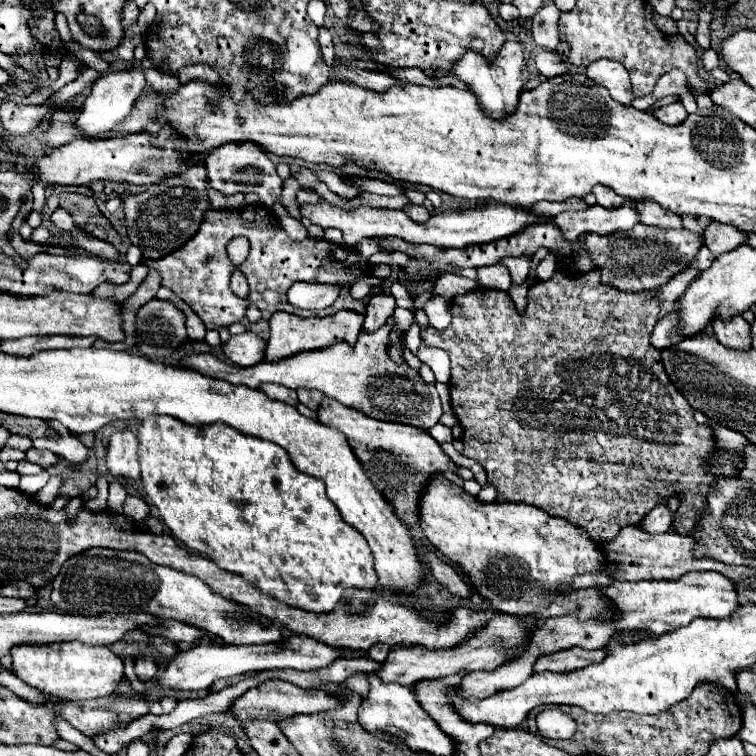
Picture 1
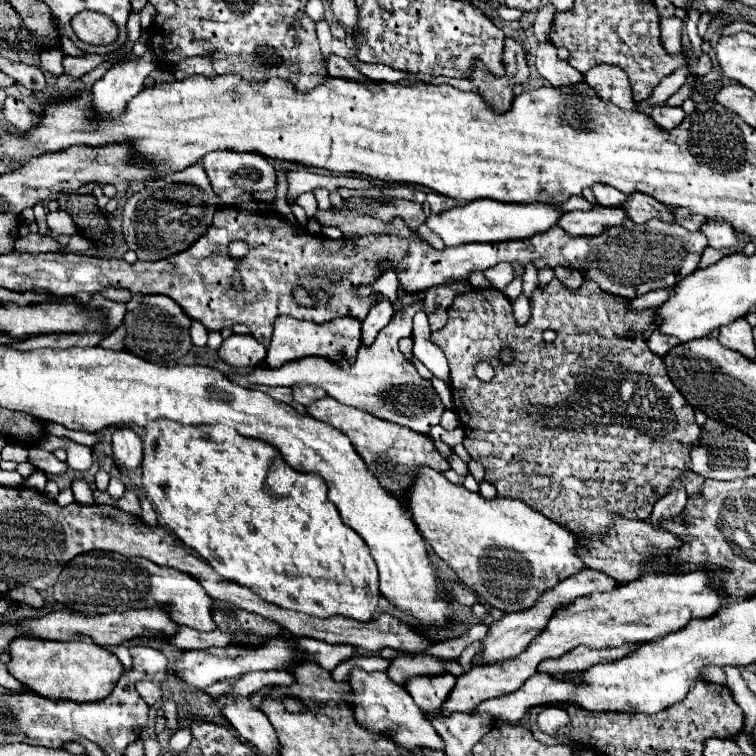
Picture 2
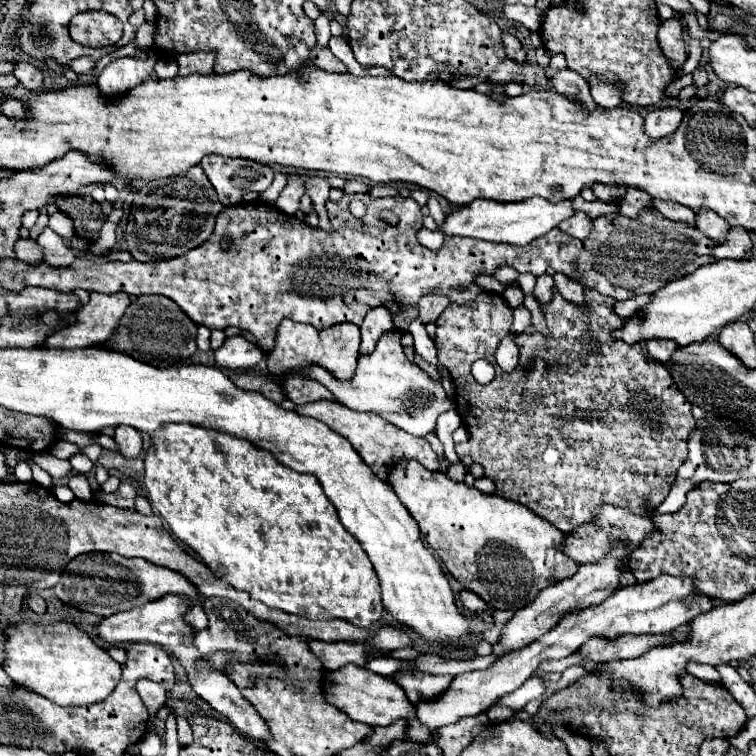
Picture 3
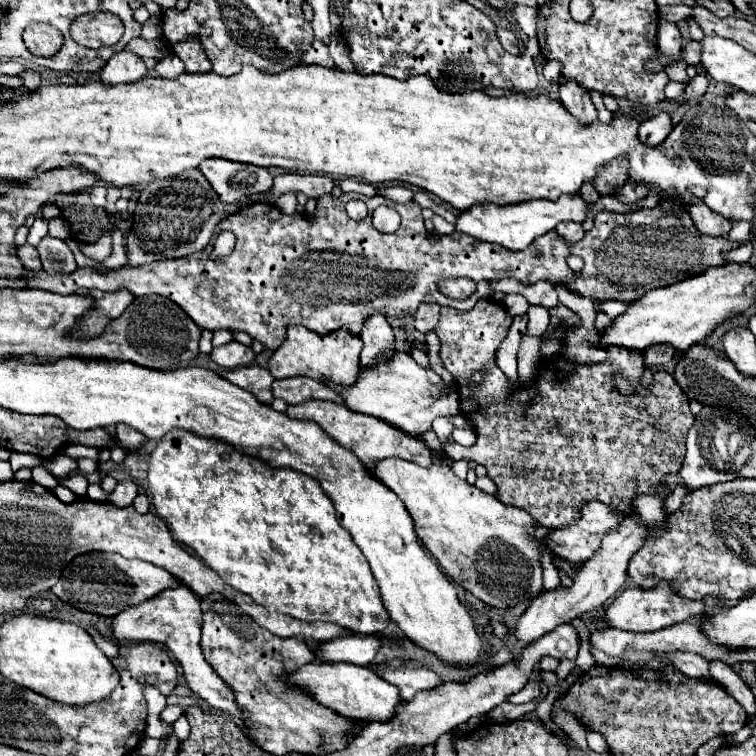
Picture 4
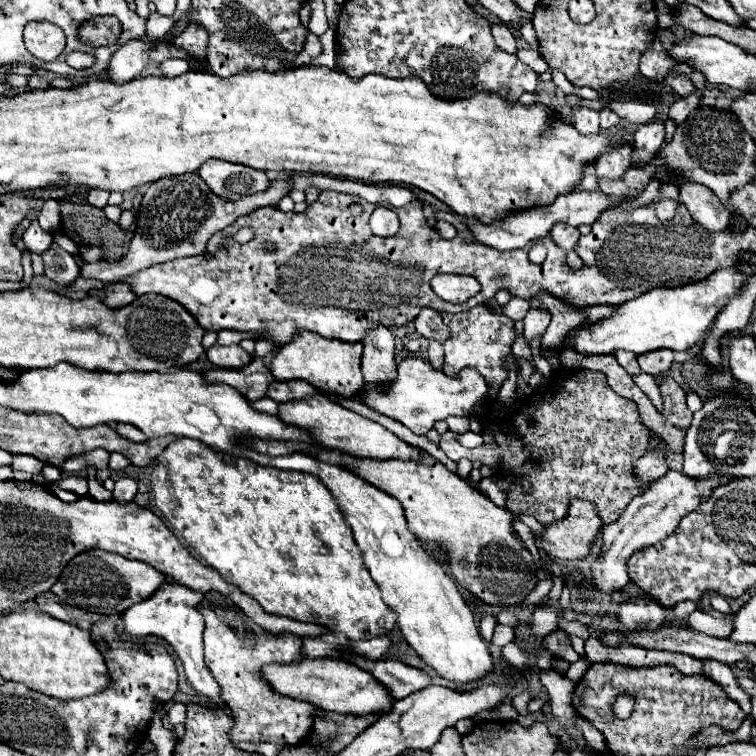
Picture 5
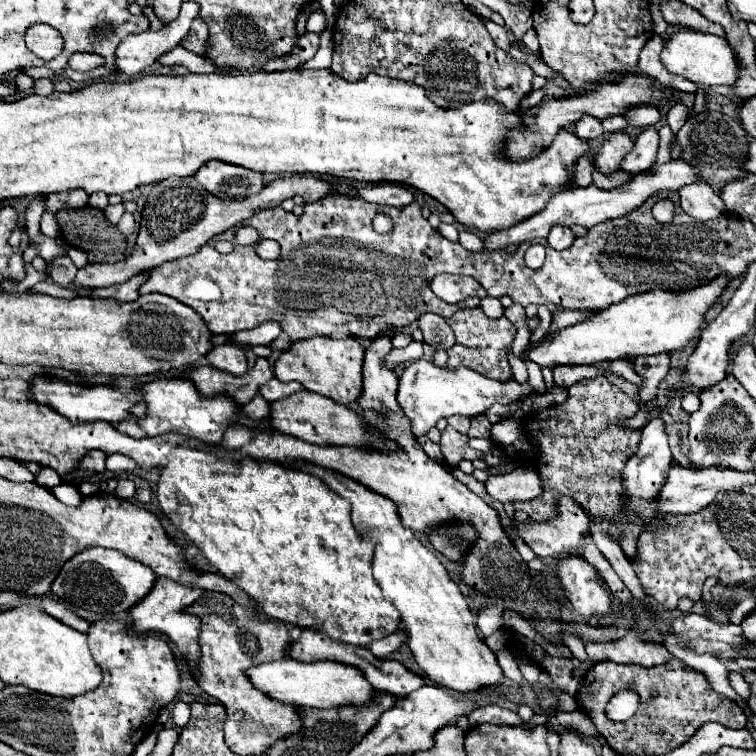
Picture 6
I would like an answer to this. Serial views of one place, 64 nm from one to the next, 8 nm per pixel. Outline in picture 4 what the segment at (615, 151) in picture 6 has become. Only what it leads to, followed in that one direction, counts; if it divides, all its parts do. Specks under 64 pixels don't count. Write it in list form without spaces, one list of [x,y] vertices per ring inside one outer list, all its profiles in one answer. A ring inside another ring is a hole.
[[[608,164],[608,168],[604,168],[604,172],[598,172],[596,180],[592,180],[600,196],[614,196],[616,188],[624,186],[624,182],[626,182],[624,164]]]

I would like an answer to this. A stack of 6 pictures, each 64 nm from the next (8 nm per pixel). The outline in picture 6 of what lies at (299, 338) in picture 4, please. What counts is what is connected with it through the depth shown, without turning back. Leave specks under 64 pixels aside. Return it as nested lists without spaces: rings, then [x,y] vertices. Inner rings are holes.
[[[312,336],[294,342],[274,362],[274,376],[280,382],[300,382],[306,390],[332,398],[338,404],[350,404],[358,400],[362,392],[362,360],[364,348],[356,340],[332,340],[324,336]]]

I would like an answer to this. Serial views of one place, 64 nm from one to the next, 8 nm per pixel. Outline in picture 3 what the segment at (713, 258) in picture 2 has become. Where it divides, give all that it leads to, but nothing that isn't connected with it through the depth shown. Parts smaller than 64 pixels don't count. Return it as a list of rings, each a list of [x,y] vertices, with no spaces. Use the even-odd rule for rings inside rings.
[[[732,227],[728,233],[728,237],[724,246],[716,246],[712,248],[712,256],[714,260],[720,260],[720,258],[744,258],[744,252],[752,248],[752,242],[750,242],[750,236],[744,228]]]

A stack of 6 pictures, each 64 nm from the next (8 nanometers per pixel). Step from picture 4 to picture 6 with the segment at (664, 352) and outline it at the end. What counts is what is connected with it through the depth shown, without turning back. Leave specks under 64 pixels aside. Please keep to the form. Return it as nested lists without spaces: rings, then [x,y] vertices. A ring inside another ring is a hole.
[[[652,354],[652,356],[636,356],[634,358],[636,374],[646,378],[646,384],[640,388],[640,398],[644,402],[652,400],[658,392],[658,384],[670,370],[670,354]]]

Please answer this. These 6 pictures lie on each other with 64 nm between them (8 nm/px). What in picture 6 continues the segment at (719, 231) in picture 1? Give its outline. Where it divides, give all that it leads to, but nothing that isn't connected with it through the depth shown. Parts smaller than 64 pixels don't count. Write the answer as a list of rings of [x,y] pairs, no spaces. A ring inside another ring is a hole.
[[[704,182],[686,184],[678,190],[678,194],[680,194],[682,210],[690,214],[692,218],[696,218],[698,222],[718,220],[720,216],[726,214],[726,208],[720,196],[712,188],[708,188],[708,184]]]

